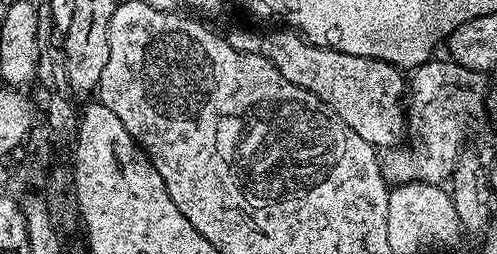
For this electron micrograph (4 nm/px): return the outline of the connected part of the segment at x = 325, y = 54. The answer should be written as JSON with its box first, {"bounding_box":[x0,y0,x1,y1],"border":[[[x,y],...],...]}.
{"bounding_box":[225,28,408,148],"border":[[[278,28],[275,34],[266,34],[261,38],[258,34],[253,34],[250,30],[234,30],[231,34],[225,35],[226,43],[232,48],[244,52],[245,54],[262,54],[272,64],[276,64],[276,72],[284,76],[284,80],[292,80],[300,88],[312,92],[324,103],[356,136],[364,136],[368,144],[375,148],[394,148],[408,130],[408,119],[404,113],[404,95],[408,90],[408,82],[403,71],[397,66],[388,64],[384,60],[375,58],[365,58],[364,56],[348,56],[344,52],[329,50],[327,46],[314,46],[306,41],[301,34],[289,29]]]}

